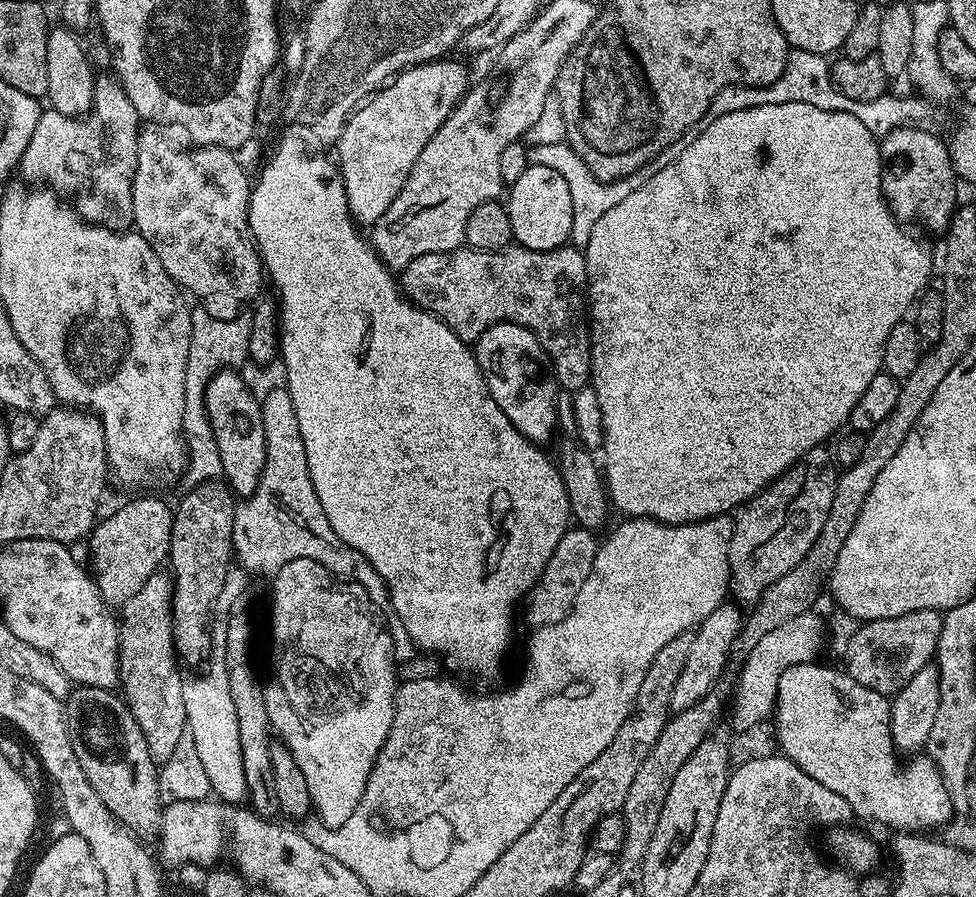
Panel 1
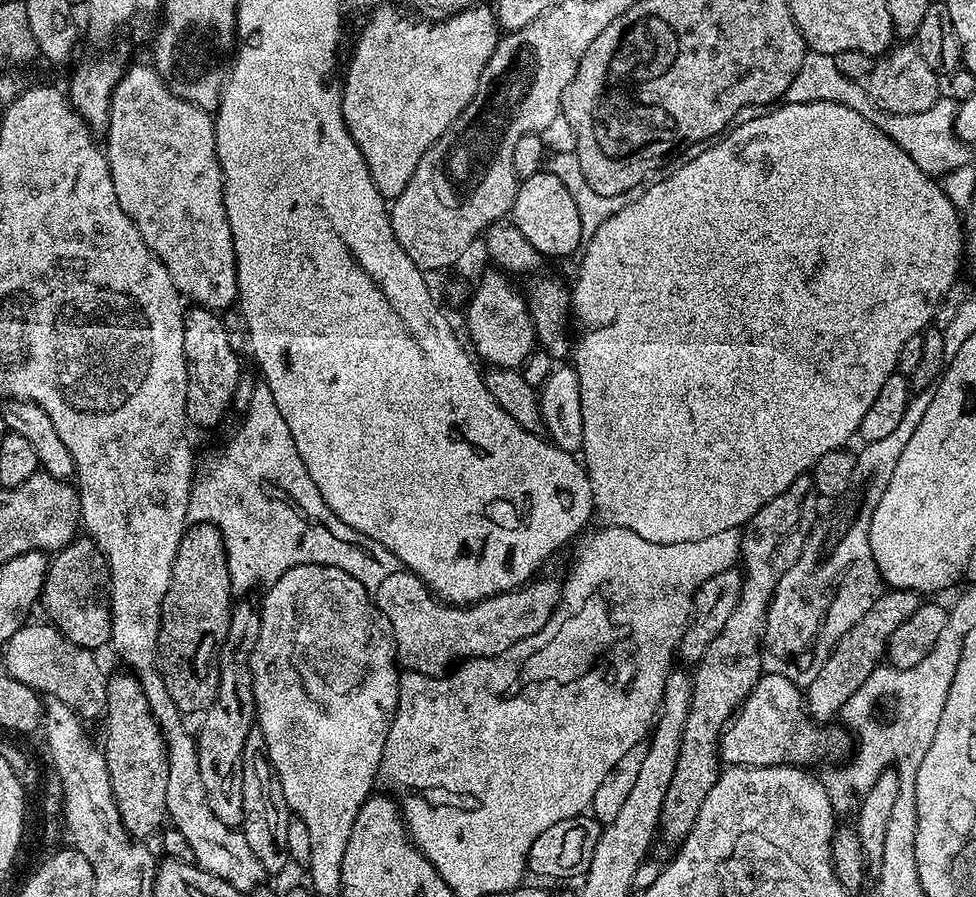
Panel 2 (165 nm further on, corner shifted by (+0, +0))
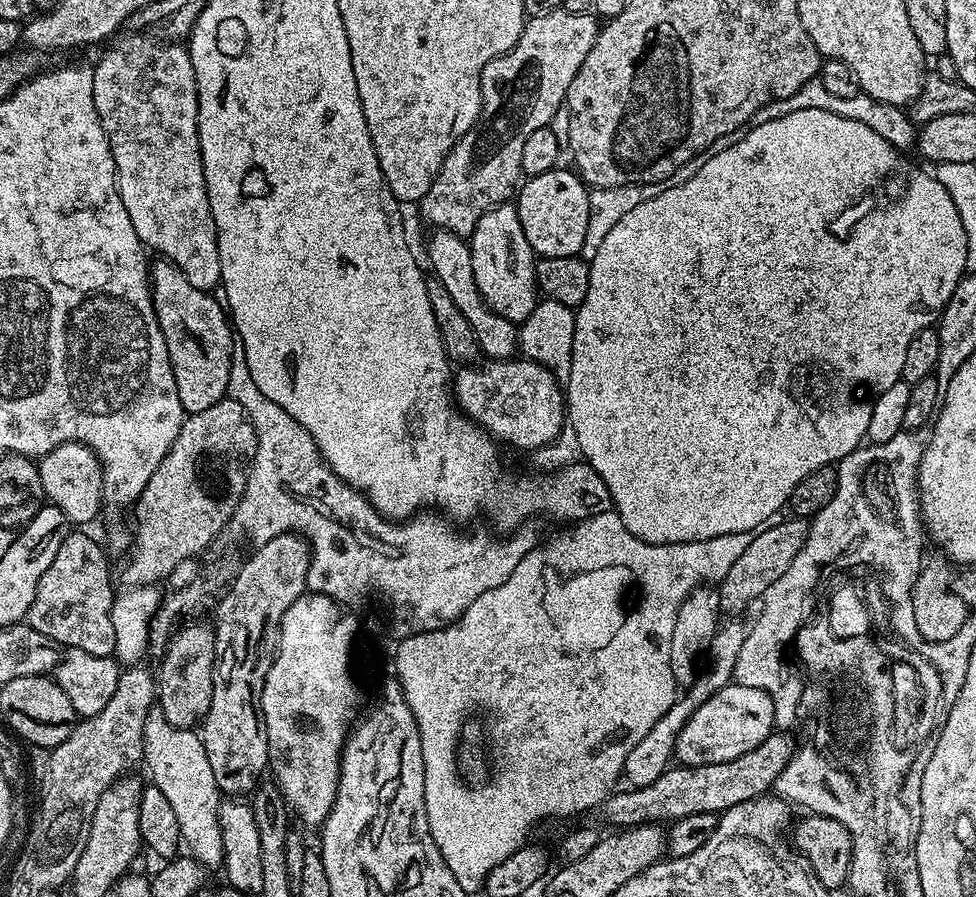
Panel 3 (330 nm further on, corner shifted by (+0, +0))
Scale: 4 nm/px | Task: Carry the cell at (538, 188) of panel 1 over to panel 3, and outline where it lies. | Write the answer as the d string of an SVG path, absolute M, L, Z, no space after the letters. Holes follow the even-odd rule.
M564 166L551 168L546 174L529 176L519 185L514 203L522 222L522 231L526 233L526 242L530 242L537 257L549 260L583 253L584 243L590 240L588 194L589 189L579 175L572 170L567 172Z

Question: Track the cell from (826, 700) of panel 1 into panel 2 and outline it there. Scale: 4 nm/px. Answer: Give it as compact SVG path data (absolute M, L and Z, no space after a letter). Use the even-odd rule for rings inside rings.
M769 672L761 675L752 693L745 698L739 712L732 717L728 727L720 735L720 758L728 766L745 764L751 768L769 768L775 764L812 766L808 764L816 764L827 756L840 756L844 751L847 753L850 748L849 733L840 726L836 726L833 732L827 732L824 728L827 727L821 726L808 715L806 696L798 685L790 678L782 678L778 674Z

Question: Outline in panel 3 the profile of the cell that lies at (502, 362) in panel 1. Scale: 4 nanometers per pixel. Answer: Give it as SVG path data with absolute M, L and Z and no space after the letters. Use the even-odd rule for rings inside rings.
M515 203L497 204L474 226L470 237L474 282L480 291L480 297L490 306L492 312L502 314L523 322L535 310L538 303L536 286L536 261L530 242L526 242L526 233L522 231L522 222L518 218Z

